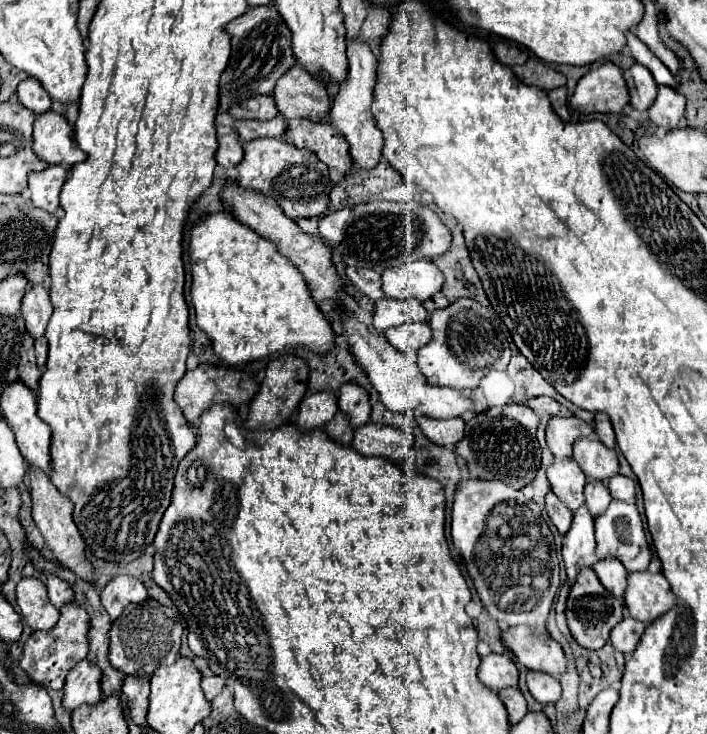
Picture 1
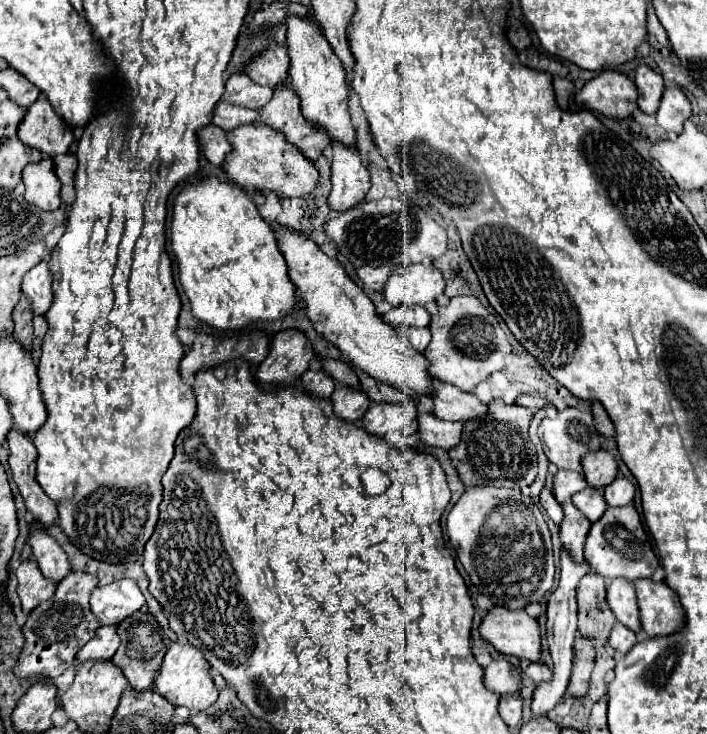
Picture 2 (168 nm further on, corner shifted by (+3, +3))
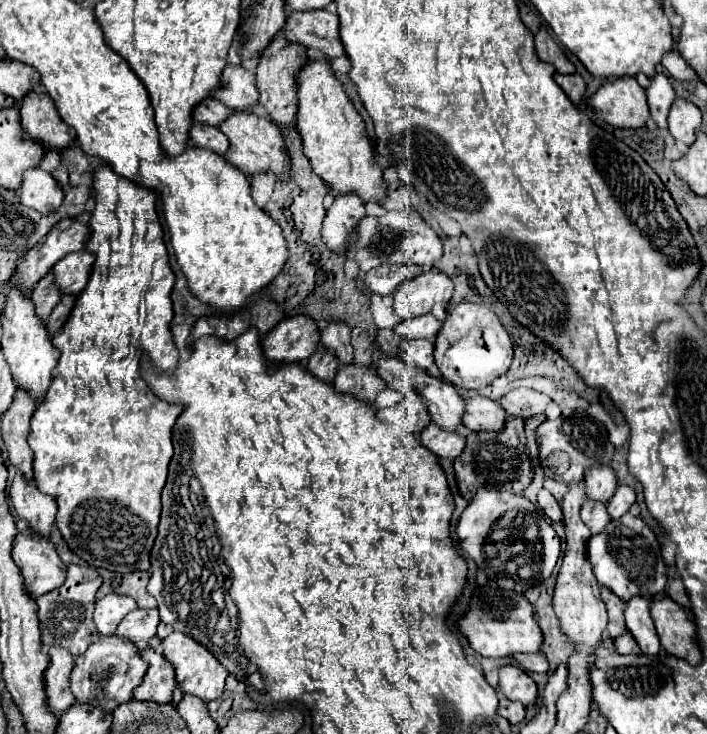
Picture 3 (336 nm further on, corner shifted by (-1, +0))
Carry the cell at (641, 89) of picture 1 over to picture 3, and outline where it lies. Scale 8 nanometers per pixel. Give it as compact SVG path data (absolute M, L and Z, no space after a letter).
M658 72L652 80L650 86L646 88L646 96L648 96L648 106L650 106L650 114L654 118L654 122L660 128L666 128L666 118L668 118L668 110L676 98L674 88L668 80L668 76L664 76L662 72Z

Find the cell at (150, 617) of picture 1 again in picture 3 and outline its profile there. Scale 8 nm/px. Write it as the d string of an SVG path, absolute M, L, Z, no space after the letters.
M150 646L140 650L142 660L148 662L148 672L144 674L142 684L134 690L136 700L152 700L158 704L166 704L172 700L172 692L176 688L174 682L174 668L168 664L168 660L154 652Z

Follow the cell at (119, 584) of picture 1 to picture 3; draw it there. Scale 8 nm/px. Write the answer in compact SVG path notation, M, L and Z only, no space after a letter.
M108 594L100 600L96 600L96 610L94 610L94 622L98 626L98 632L108 636L114 632L114 628L120 624L120 620L128 614L134 612L136 600L130 596L122 594Z

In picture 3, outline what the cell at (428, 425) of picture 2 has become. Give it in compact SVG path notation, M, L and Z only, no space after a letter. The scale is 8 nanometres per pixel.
M434 422L422 432L422 444L440 458L458 458L464 450L466 438L458 432L448 432L438 428Z

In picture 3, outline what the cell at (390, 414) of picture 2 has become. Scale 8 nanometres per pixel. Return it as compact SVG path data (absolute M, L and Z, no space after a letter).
M412 392L410 396L404 396L402 402L398 402L396 406L388 408L374 406L374 414L384 424L390 424L396 434L400 434L400 436L415 435L416 440L419 440L419 433L426 428L426 424L430 424L430 416L416 392Z

